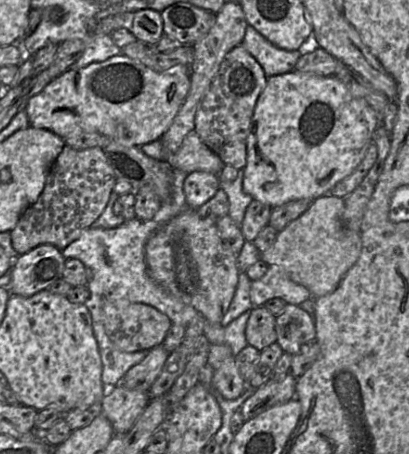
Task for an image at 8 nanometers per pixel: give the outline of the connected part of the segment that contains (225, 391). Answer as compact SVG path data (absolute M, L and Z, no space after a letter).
M234 355L223 360L220 366L214 369L212 389L219 392L223 398L236 399L248 386L240 374Z

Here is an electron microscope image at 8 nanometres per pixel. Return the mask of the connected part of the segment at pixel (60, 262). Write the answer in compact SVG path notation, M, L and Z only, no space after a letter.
M50 244L39 245L14 259L7 288L11 294L23 297L48 289L62 279L65 261L59 248Z

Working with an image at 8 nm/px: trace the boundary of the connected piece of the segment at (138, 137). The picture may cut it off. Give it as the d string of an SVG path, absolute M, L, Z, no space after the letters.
M122 53L85 68L69 69L32 97L26 107L31 127L53 132L63 139L82 133L100 133L126 147L142 147L161 139L183 105L191 86L191 68L177 65L157 72Z

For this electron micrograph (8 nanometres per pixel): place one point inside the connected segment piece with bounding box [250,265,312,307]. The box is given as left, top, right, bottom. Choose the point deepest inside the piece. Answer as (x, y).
(275, 283)

